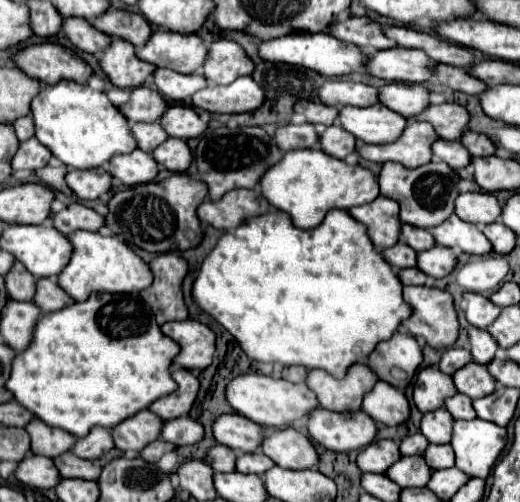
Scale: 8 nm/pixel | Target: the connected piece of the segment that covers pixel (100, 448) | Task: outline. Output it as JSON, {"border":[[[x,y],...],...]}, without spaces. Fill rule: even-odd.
{"border":[[[92,428],[88,436],[76,440],[72,452],[80,458],[86,458],[86,460],[96,460],[100,458],[102,454],[106,454],[108,450],[114,448],[114,442],[112,442],[112,434],[106,430],[106,428]]]}

